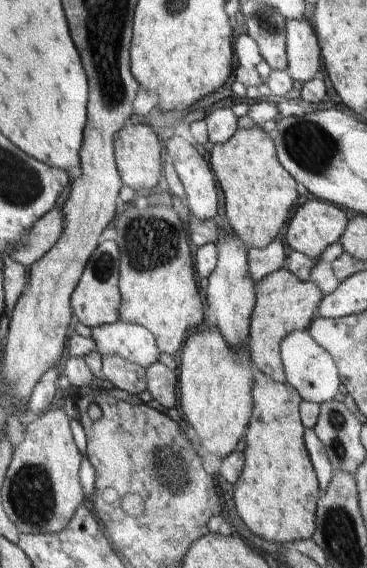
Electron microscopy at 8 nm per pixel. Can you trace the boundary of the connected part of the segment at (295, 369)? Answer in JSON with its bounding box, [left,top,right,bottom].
[280,331,340,403]

